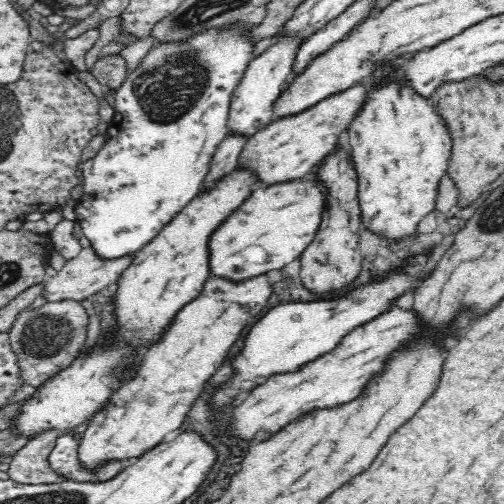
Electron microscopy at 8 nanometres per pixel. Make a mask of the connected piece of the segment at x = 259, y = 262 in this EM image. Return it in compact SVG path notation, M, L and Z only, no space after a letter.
M311 174L307 178L258 188L242 204L221 222L209 238L209 270L214 278L226 278L230 282L242 282L256 278L270 270L282 270L288 262L299 258L300 253L313 241L325 208L325 190L317 184Z

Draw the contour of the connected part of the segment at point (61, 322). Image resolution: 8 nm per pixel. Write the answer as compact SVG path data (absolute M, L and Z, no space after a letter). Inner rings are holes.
M46 302L34 310L21 311L9 330L9 339L20 367L22 385L38 387L64 370L73 356L84 349L88 315L80 302Z

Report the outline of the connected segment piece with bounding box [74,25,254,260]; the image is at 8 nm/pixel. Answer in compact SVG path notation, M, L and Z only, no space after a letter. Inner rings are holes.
M233 25L230 29L221 29L218 31L204 31L203 34L190 38L188 42L182 44L160 44L154 45L152 50L142 58L140 66L130 72L121 86L115 90L116 108L113 118L108 123L106 140L96 156L82 164L82 183L83 195L79 198L74 207L75 221L77 226L82 229L83 235L90 241L94 254L102 260L116 260L126 256L135 256L144 246L150 244L155 236L162 232L162 228L170 221L174 220L180 210L184 210L187 204L190 204L194 198L201 192L201 186L205 180L206 173L210 170L210 162L216 147L227 136L227 120L230 101L233 98L233 92L236 85L240 82L246 67L252 60L252 50L254 44L251 44L247 38L250 31L242 31L242 27Z

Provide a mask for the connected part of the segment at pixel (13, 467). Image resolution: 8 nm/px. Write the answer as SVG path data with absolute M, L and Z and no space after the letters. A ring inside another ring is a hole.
M49 431L35 440L30 440L22 450L10 457L7 467L9 478L24 484L64 484L68 477L54 470L48 463L51 450L66 434Z

